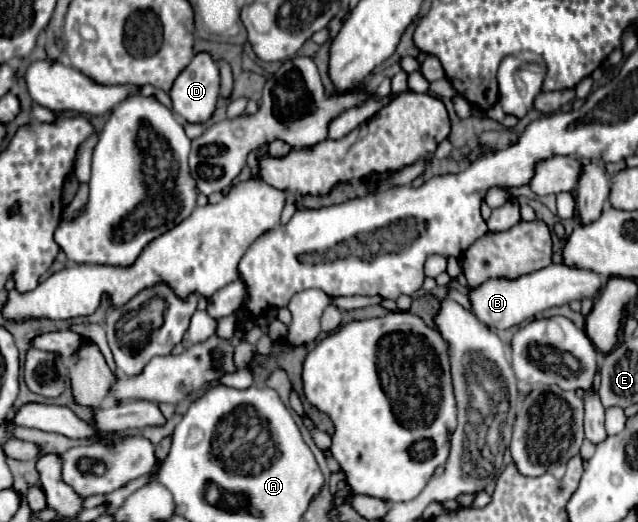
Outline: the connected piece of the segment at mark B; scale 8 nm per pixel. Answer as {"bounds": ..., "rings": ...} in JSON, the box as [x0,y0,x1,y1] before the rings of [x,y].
{"bounds":[467,264,601,330],"rings":[[[551,264],[547,268],[541,268],[533,274],[519,276],[515,280],[507,278],[493,278],[483,282],[477,288],[469,288],[467,296],[471,300],[473,314],[489,328],[507,330],[513,326],[519,326],[521,322],[531,320],[535,314],[549,310],[553,306],[563,306],[573,300],[585,300],[595,298],[601,288],[601,278],[595,272],[569,268],[563,264]]]}

